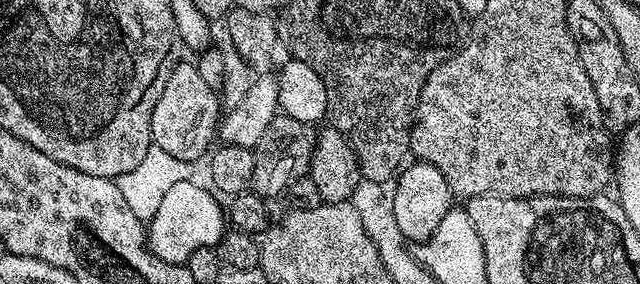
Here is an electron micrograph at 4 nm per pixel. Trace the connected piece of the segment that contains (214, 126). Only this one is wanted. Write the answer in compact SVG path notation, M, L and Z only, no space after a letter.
M177 62L176 68L170 73L170 81L166 81L166 89L162 89L162 97L158 97L158 105L154 105L154 113L150 117L153 144L178 157L178 161L195 164L195 159L203 160L209 154L217 138L221 118L222 103L218 98L217 88L206 85L206 80L198 73L195 62Z

